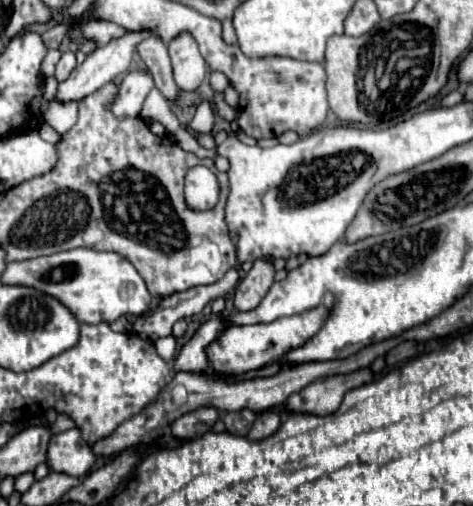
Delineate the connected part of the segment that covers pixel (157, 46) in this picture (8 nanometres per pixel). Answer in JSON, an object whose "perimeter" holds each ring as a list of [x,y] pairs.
{"perimeter":[[[153,35],[151,39],[143,39],[143,43],[139,43],[137,53],[143,59],[143,63],[147,65],[147,69],[151,71],[151,75],[155,79],[155,87],[161,91],[161,95],[167,101],[177,103],[179,87],[173,81],[171,61],[169,61],[169,55],[167,55],[167,45],[159,37]]]}

